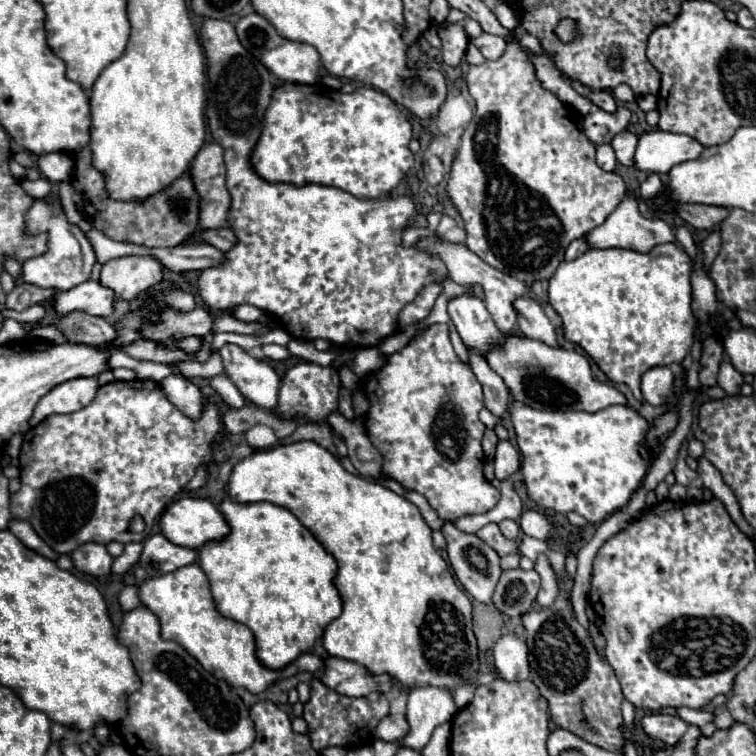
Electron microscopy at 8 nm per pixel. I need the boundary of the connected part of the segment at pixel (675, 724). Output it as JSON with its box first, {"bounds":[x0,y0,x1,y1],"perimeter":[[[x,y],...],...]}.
{"bounds":[640,713,684,745],"perimeter":[[[646,713],[640,719],[640,727],[652,739],[664,741],[666,745],[676,745],[684,735],[684,721],[676,715],[662,713]]]}

